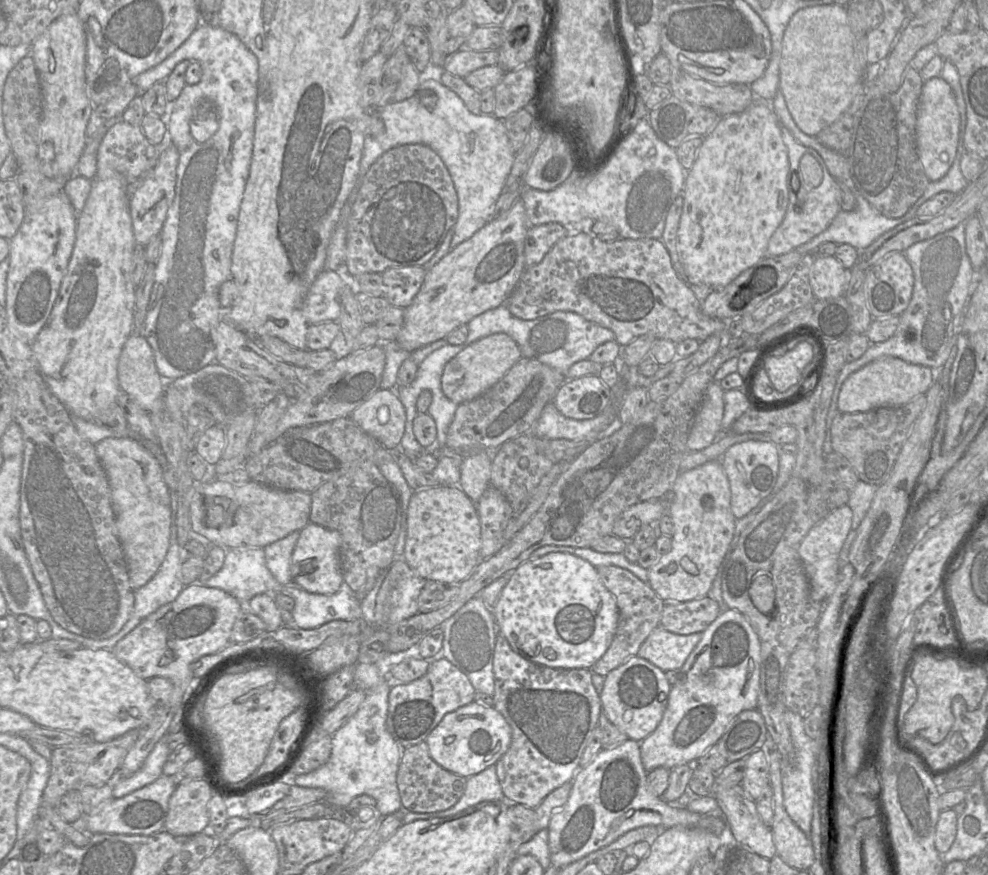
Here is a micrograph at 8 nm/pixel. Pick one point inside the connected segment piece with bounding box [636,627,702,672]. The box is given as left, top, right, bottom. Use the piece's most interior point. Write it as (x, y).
(668, 651)

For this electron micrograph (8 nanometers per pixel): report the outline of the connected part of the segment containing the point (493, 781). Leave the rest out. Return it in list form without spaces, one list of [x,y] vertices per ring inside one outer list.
[[[495,765],[467,778],[466,787],[462,797],[451,808],[435,813],[413,813],[404,810],[402,823],[409,824],[417,820],[450,817],[468,809],[472,809],[484,802],[502,802],[507,806],[518,804],[509,800],[503,794]]]

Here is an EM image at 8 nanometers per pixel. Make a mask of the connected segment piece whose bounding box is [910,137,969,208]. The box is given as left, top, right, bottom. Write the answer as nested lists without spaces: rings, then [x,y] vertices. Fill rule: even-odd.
[[[958,137],[958,146],[956,157],[946,175],[933,182],[929,182],[923,195],[910,207],[921,206],[924,202],[932,198],[933,196],[942,192],[951,192],[958,194],[964,190],[969,182],[963,177],[960,170],[960,161],[963,154],[966,153],[963,140]]]

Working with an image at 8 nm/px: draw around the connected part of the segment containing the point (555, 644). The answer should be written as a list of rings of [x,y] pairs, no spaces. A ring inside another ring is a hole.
[[[548,553],[514,570],[493,617],[512,650],[526,660],[555,669],[591,669],[615,635],[618,608],[594,566],[568,553]]]

